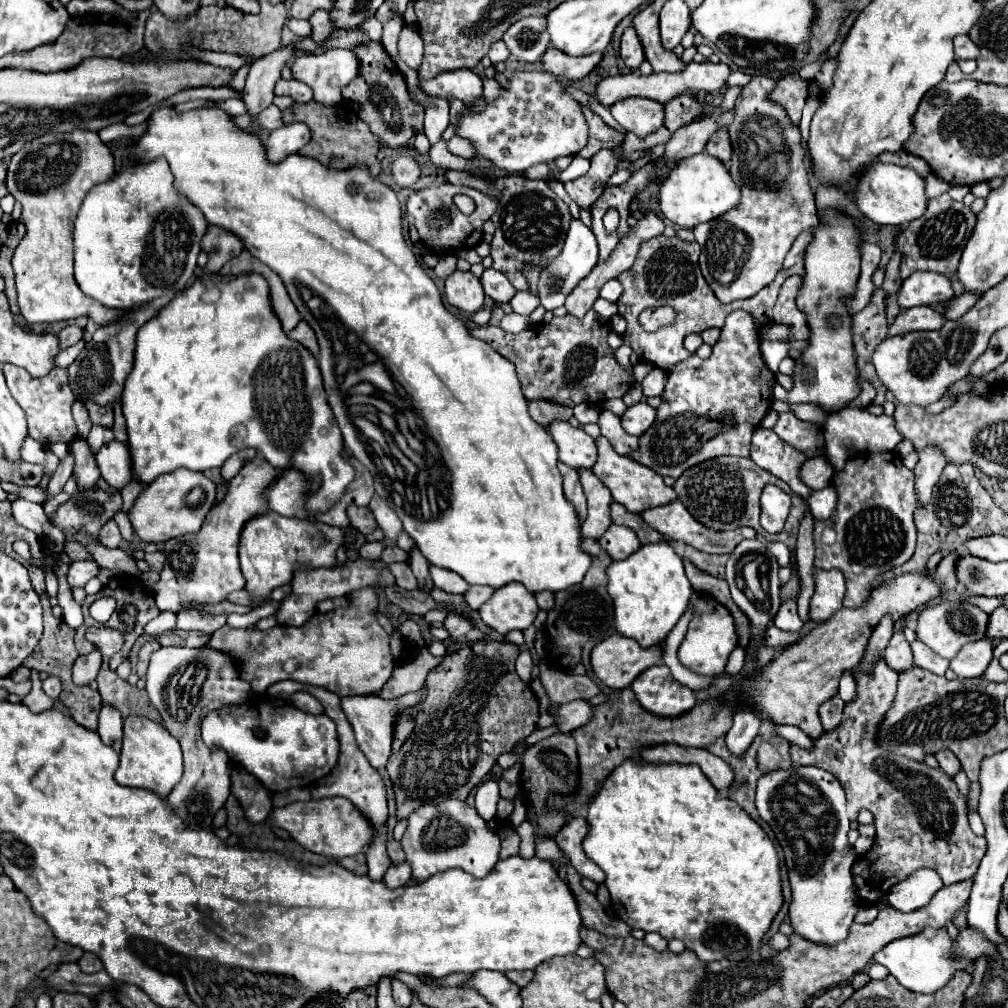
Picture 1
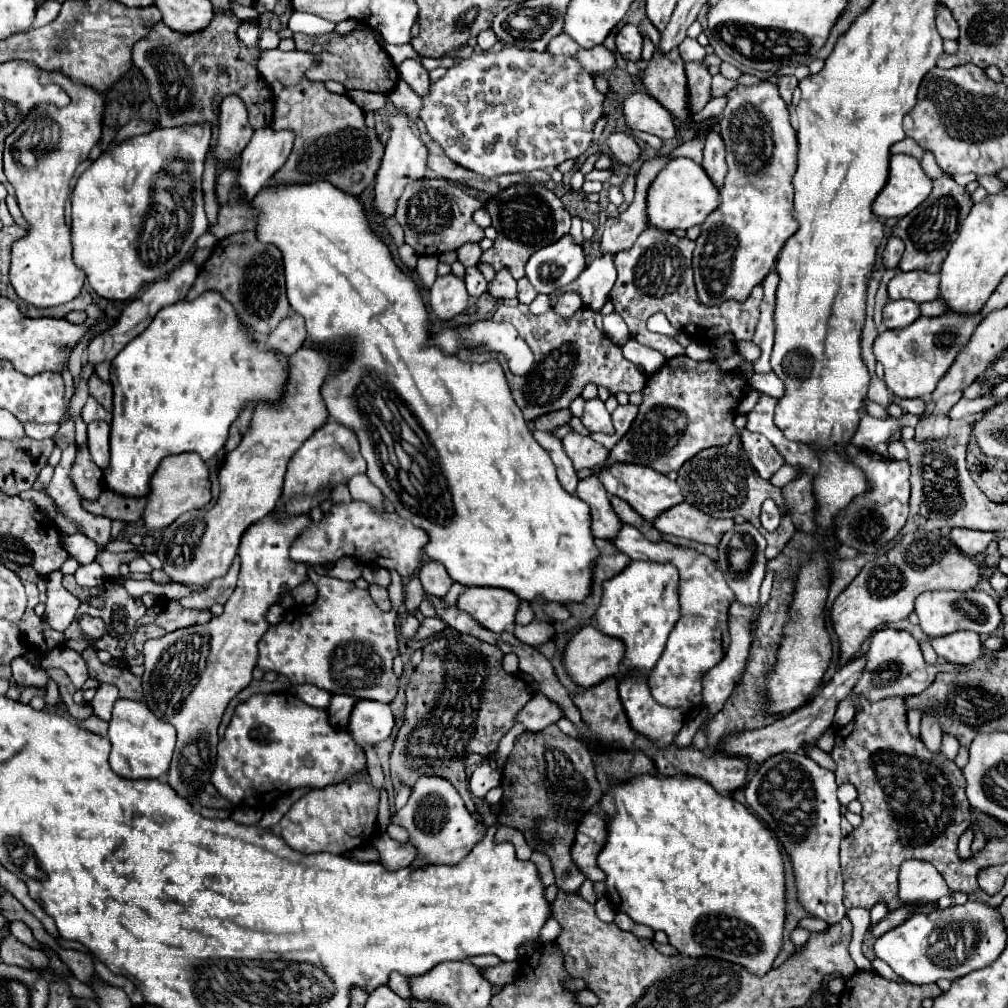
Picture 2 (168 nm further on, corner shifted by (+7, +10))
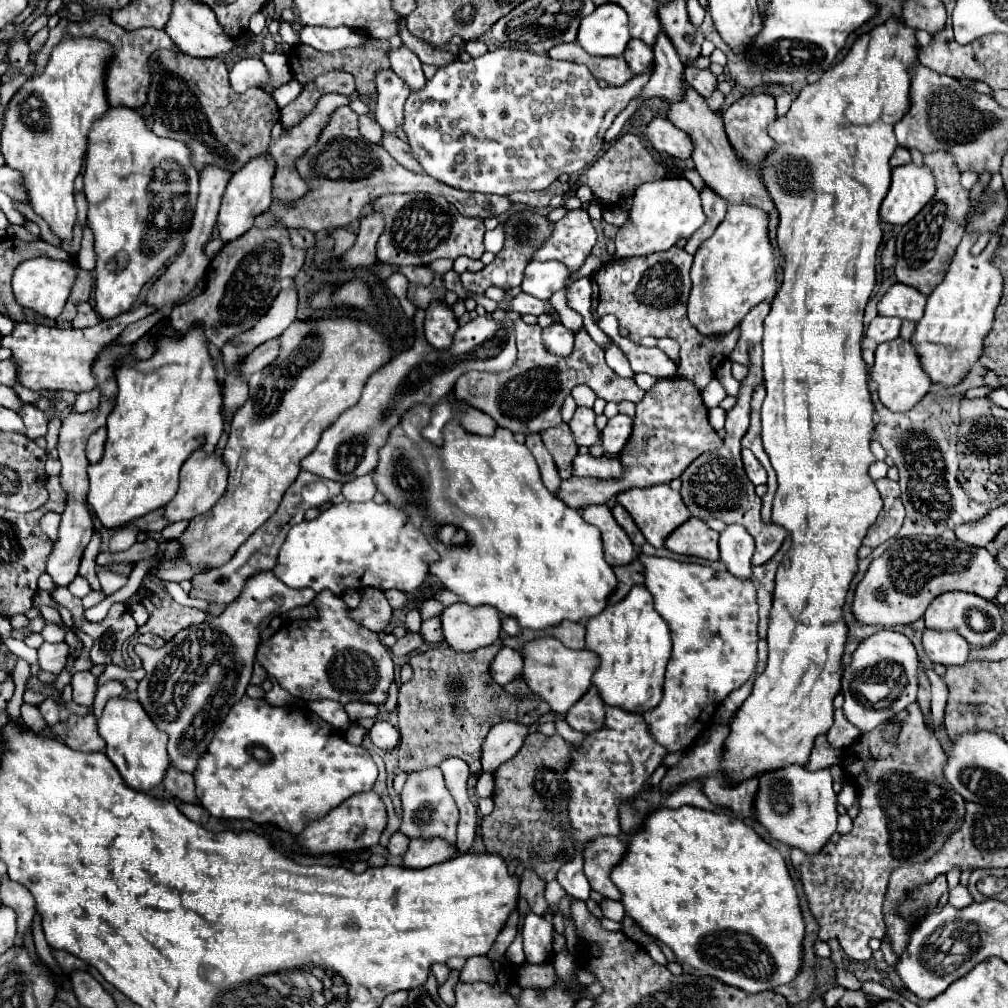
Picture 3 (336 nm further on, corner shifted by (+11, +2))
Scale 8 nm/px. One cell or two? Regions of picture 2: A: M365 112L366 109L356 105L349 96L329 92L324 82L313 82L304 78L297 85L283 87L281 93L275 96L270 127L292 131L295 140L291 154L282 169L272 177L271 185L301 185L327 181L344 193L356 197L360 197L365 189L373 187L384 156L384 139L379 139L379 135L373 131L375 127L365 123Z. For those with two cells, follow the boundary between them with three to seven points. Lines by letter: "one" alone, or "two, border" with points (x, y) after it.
A: one

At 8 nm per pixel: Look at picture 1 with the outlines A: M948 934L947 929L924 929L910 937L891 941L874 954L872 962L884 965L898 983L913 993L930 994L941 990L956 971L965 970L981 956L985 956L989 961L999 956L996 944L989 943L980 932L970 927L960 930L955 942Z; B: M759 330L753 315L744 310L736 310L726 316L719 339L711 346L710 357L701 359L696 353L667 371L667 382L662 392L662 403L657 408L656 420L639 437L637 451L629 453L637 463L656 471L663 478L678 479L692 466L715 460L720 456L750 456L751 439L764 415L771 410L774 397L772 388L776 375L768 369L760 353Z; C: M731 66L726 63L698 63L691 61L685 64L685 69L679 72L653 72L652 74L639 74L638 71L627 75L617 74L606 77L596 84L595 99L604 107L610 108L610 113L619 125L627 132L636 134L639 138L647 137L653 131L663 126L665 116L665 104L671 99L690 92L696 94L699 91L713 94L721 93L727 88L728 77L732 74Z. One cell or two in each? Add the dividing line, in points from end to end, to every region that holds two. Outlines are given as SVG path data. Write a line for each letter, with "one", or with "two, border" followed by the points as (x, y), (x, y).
A: one
B: one
C: two, border (664, 104), (651, 98), (628, 96), (615, 101), (609, 107)

